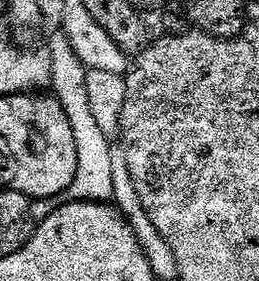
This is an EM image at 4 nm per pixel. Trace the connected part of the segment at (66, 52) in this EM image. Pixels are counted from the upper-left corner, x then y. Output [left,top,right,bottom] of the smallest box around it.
[31,32,116,223]

